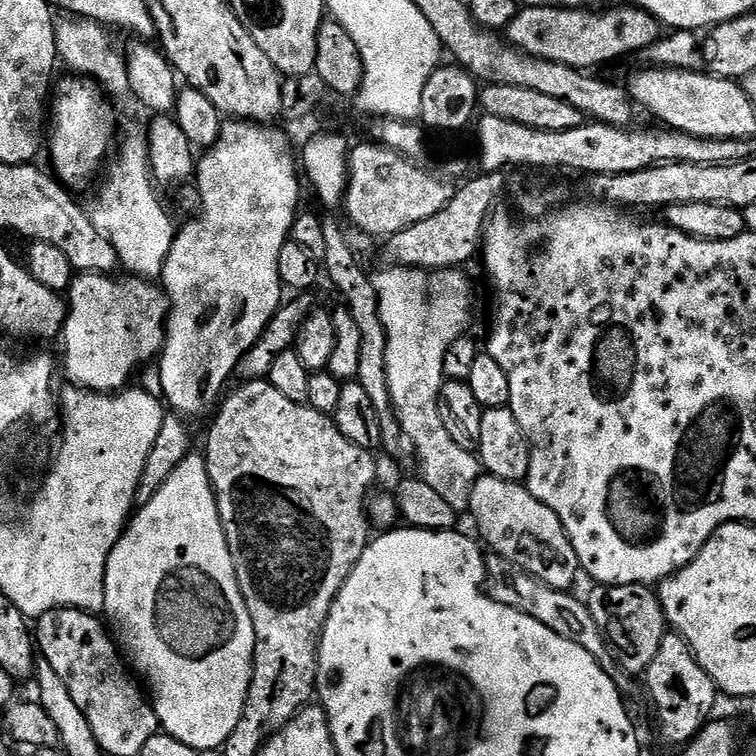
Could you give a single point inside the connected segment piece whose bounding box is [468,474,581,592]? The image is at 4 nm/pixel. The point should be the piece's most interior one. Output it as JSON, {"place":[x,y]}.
{"place":[516,526]}

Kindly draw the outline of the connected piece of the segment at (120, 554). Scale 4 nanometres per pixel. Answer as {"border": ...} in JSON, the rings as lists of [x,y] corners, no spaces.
{"border":[[[188,455],[178,466],[178,470],[174,470],[174,474],[166,478],[158,494],[154,494],[154,498],[150,498],[148,504],[139,505],[138,511],[129,519],[128,527],[120,535],[120,541],[116,543],[106,562],[104,589],[106,590],[106,602],[103,615],[106,617],[107,627],[117,645],[122,649],[127,663],[137,673],[140,671],[144,675],[143,683],[150,693],[152,709],[155,710],[156,717],[160,719],[161,729],[169,732],[174,738],[178,738],[178,742],[186,742],[186,746],[196,748],[201,754],[206,754],[215,748],[223,749],[226,738],[230,738],[234,726],[238,726],[238,718],[242,718],[246,694],[252,681],[252,659],[256,649],[256,639],[254,638],[254,622],[250,618],[250,610],[246,610],[246,602],[242,598],[242,590],[238,586],[238,578],[234,570],[234,558],[230,554],[230,546],[222,530],[220,511],[216,505],[216,493],[212,491],[212,483],[208,477],[208,462],[203,455]]]}

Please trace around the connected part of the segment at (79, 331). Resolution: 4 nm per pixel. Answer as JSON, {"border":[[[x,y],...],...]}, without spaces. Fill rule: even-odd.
{"border":[[[81,272],[73,279],[66,291],[66,303],[68,305],[68,317],[64,319],[64,330],[62,333],[62,341],[64,340],[64,364],[62,360],[62,368],[68,371],[72,382],[81,389],[89,392],[118,392],[133,383],[132,375],[136,372],[139,364],[148,364],[157,359],[160,353],[164,351],[164,333],[168,327],[168,294],[164,291],[159,283],[151,280],[142,280],[138,276],[131,274],[105,274],[103,272]]]}

